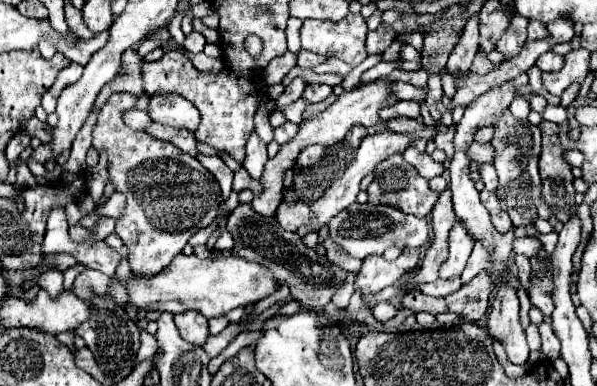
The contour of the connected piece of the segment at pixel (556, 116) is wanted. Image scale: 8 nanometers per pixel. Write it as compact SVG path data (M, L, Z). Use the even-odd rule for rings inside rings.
M546 107L546 111L544 111L544 119L546 121L552 121L552 123L556 123L556 125L562 125L562 123L566 123L568 121L568 117L566 117L566 109L564 107Z

